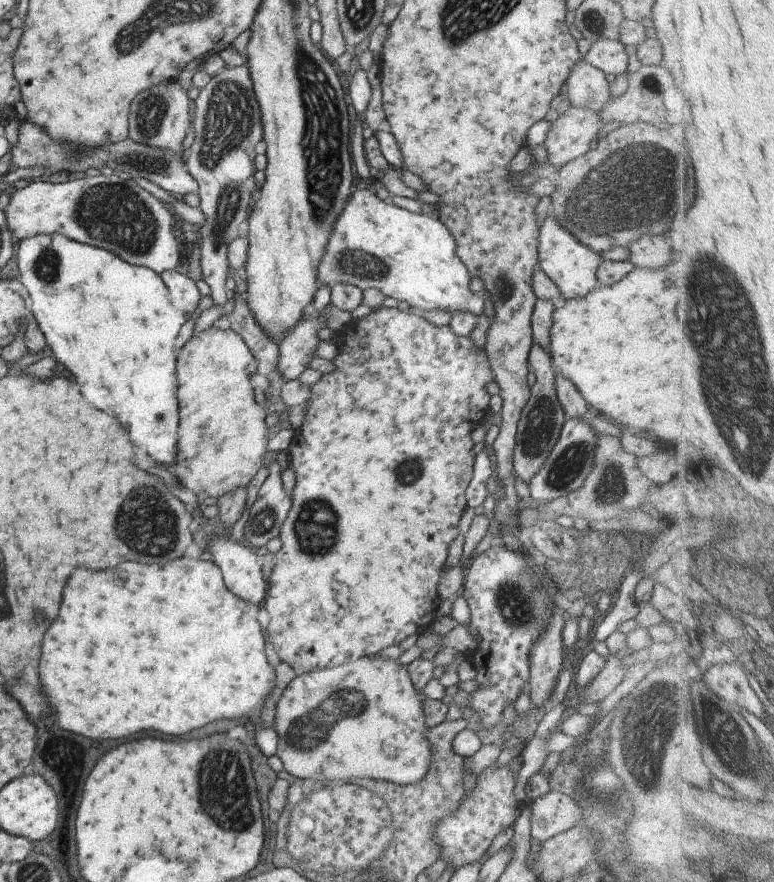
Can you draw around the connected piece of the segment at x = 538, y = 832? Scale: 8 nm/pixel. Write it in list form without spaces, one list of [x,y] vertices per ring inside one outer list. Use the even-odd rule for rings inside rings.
[[[557,787],[532,799],[529,810],[530,836],[539,843],[578,824],[581,817],[570,794],[558,792]]]

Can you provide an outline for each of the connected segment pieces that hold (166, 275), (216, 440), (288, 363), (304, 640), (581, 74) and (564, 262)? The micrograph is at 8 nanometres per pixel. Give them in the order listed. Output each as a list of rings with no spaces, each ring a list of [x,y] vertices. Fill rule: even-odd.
[[[165,271],[159,276],[167,289],[172,307],[182,312],[185,317],[195,316],[199,312],[197,301],[200,298],[195,282],[175,271]]]
[[[211,326],[189,338],[180,349],[176,362],[179,438],[171,470],[195,492],[197,498],[213,502],[225,493],[245,488],[263,461],[264,447],[269,438],[263,396],[255,393],[251,386],[251,375],[256,372],[255,363],[240,336],[230,329],[221,331]]]
[[[306,318],[297,322],[285,337],[278,341],[278,355],[276,356],[275,368],[284,381],[297,379],[299,374],[308,368],[309,359],[315,356],[316,344],[321,341],[315,336],[317,329],[325,327],[321,318]]]
[[[382,305],[375,307],[367,316],[351,321],[346,326],[343,326],[343,328],[338,331],[336,345],[338,353],[329,361],[333,365],[333,370],[322,373],[319,380],[309,386],[310,393],[308,399],[306,400],[305,414],[303,414],[302,423],[298,429],[295,430],[293,438],[287,448],[289,454],[288,464],[289,467],[293,469],[295,474],[295,482],[292,488],[292,493],[290,494],[289,512],[287,513],[277,536],[279,540],[281,540],[281,546],[279,550],[274,553],[273,560],[275,559],[275,565],[272,568],[271,575],[269,576],[266,585],[264,600],[260,605],[263,607],[263,610],[267,612],[268,622],[264,632],[266,633],[269,642],[271,642],[273,650],[277,653],[280,662],[284,662],[287,666],[289,666],[289,668],[291,668],[291,670],[294,670],[296,676],[303,673],[316,671],[317,669],[322,669],[323,667],[329,667],[331,666],[331,662],[340,664],[349,659],[358,659],[359,657],[372,655],[375,652],[379,652],[379,650],[385,648],[386,646],[391,646],[391,644],[399,644],[403,638],[407,638],[407,636],[411,636],[411,634],[417,635],[429,626],[432,612],[435,608],[437,600],[435,584],[437,584],[437,581],[442,576],[441,566],[443,566],[443,563],[446,562],[446,556],[448,553],[447,548],[450,547],[449,544],[452,544],[459,534],[457,531],[457,522],[459,522],[461,513],[465,509],[465,488],[467,488],[467,483],[471,478],[471,467],[473,466],[473,460],[475,458],[475,455],[471,451],[474,443],[471,441],[471,437],[469,436],[471,436],[471,431],[478,426],[486,415],[490,395],[487,393],[485,386],[487,386],[487,382],[493,381],[492,372],[484,351],[473,345],[473,340],[471,340],[469,335],[457,336],[453,333],[453,331],[451,331],[449,325],[434,325],[429,322],[425,315],[418,314],[414,310],[403,311],[397,309],[397,307],[387,308]],[[363,618],[365,618],[365,622],[371,622],[371,624],[373,624],[373,626],[369,626],[369,628],[371,628],[371,632],[367,632],[367,628],[365,628],[365,632],[359,632],[359,634],[357,634],[355,626],[365,624],[365,622],[363,622]]]
[[[584,58],[579,59],[564,80],[567,98],[573,107],[599,111],[609,98],[609,85],[605,74]]]
[[[550,210],[539,225],[536,251],[541,270],[557,285],[563,300],[585,296],[597,286],[596,270],[602,259],[600,254],[565,230]]]

